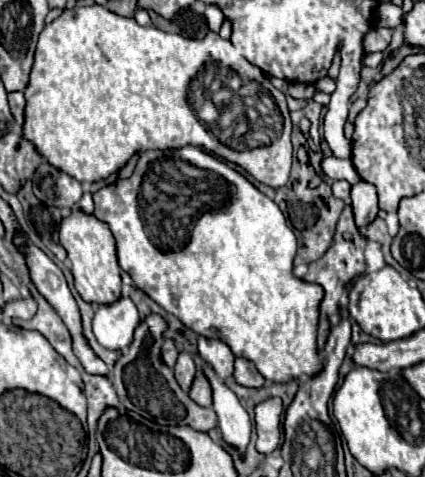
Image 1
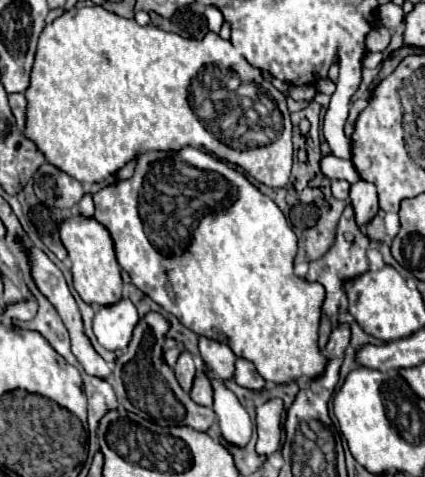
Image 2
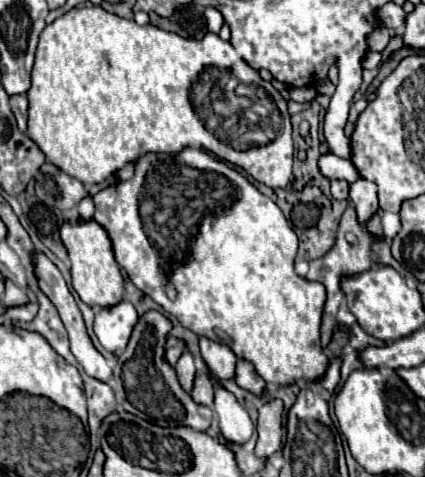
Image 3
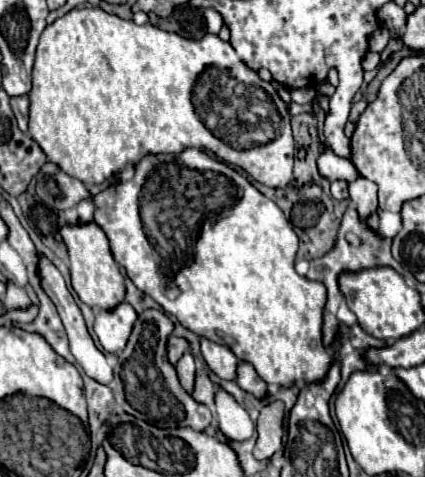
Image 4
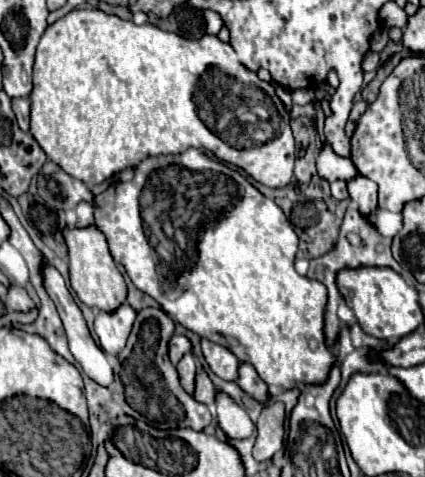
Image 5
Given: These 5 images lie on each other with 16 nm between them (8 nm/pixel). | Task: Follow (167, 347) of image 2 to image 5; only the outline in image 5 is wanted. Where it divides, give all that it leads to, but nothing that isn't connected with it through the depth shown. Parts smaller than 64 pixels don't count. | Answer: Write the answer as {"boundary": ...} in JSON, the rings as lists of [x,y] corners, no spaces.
{"boundary":[[[174,334],[172,340],[170,340],[170,360],[172,360],[174,364],[178,364],[178,360],[180,360],[186,352],[192,352],[192,342],[190,342],[186,336]]]}

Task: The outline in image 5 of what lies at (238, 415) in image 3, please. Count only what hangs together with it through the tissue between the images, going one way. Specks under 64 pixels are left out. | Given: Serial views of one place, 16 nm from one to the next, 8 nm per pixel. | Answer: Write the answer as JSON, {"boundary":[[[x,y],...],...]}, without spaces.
{"boundary":[[[218,392],[216,394],[218,408],[218,424],[232,438],[248,438],[254,432],[254,424],[244,408],[240,408],[230,396]]]}

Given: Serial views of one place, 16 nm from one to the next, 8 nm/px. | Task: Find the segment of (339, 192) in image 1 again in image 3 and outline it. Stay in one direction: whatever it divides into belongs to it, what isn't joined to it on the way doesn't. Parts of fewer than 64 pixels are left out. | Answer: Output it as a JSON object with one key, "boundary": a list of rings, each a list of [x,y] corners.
{"boundary":[[[334,180],[332,182],[332,196],[336,200],[348,200],[348,182],[346,180]]]}

